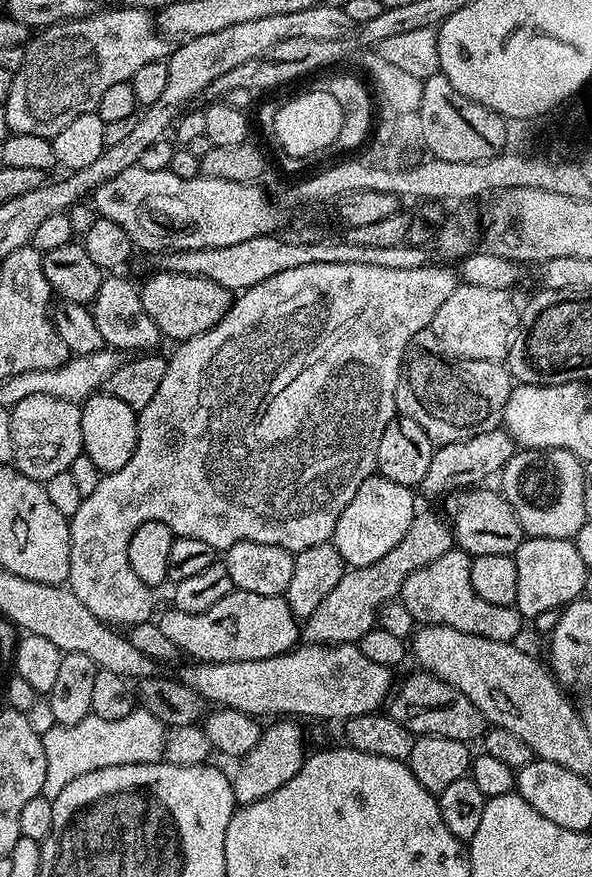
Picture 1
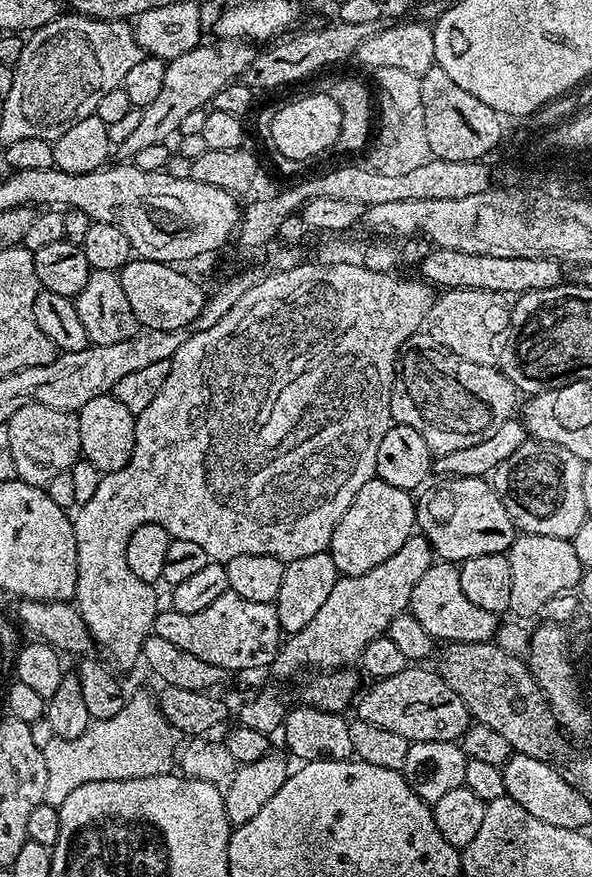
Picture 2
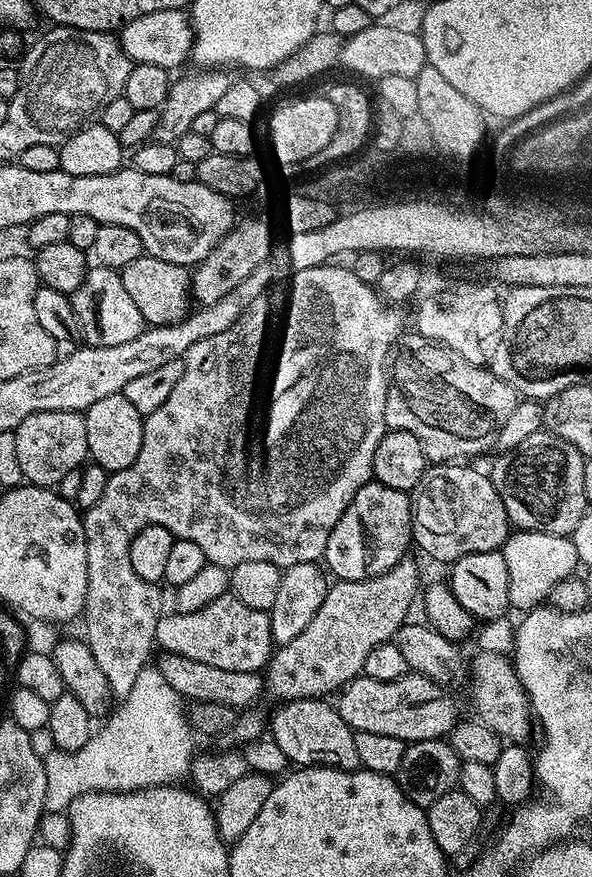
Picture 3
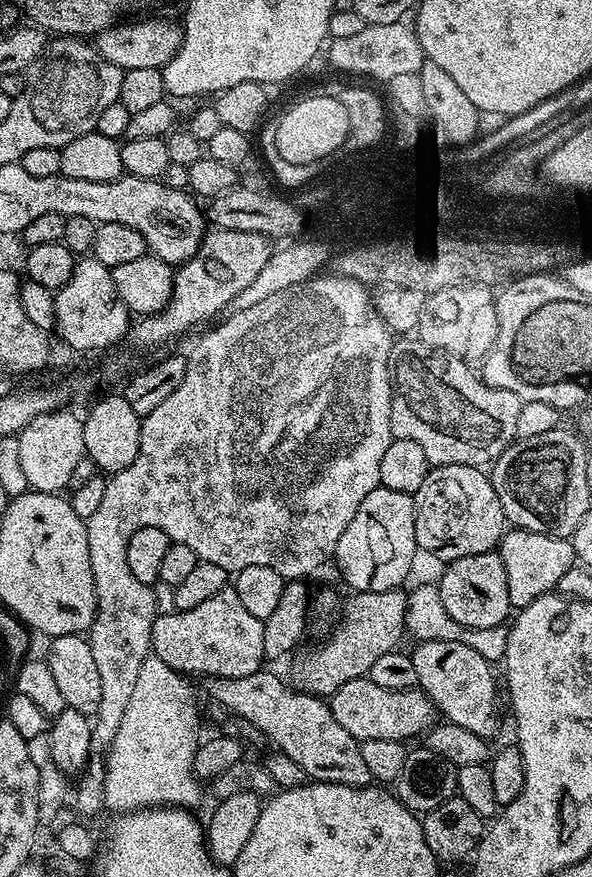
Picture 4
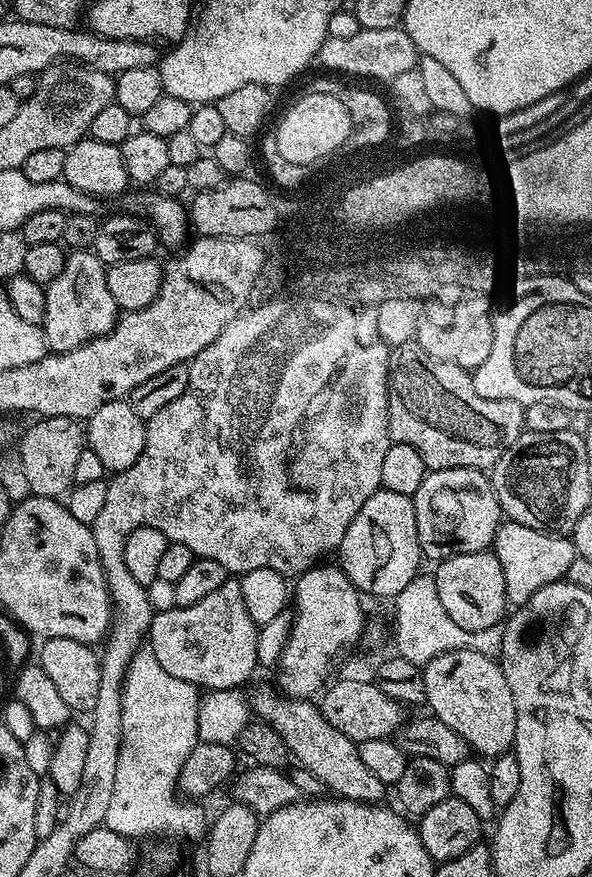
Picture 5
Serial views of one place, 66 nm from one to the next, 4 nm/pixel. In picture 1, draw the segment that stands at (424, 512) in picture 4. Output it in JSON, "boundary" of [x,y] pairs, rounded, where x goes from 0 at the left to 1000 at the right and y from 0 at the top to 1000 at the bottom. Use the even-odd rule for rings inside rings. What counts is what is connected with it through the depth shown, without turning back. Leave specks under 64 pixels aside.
{"boundary":[[[799,554],[755,562],[748,583],[760,594],[767,620],[775,628],[792,634],[814,632],[855,632],[863,634],[889,615],[885,602],[875,595],[861,572],[836,555]]]}

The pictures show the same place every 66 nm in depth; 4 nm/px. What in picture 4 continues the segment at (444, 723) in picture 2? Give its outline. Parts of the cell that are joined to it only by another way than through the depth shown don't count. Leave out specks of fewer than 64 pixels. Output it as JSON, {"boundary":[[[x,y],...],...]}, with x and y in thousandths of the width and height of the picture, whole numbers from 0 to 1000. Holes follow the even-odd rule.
{"boundary":[[[620,773],[584,778],[557,795],[564,819],[600,844],[659,842],[691,846],[703,838],[721,836],[738,820],[740,813],[730,797],[708,783],[686,787],[652,787]]]}

